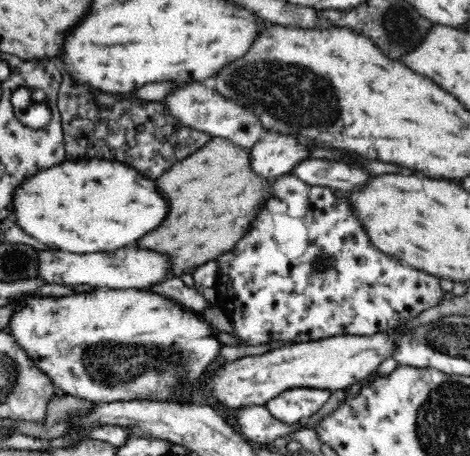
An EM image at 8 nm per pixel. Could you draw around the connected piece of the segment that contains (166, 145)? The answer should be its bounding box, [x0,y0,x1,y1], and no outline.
[59,73,211,177]

